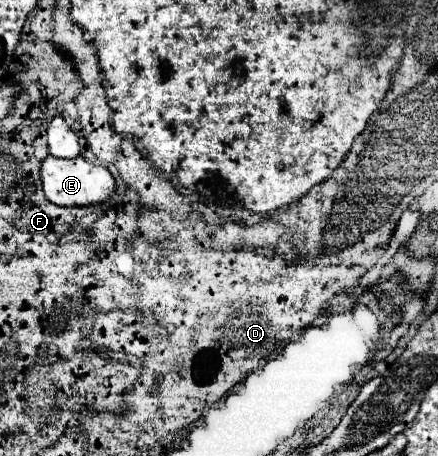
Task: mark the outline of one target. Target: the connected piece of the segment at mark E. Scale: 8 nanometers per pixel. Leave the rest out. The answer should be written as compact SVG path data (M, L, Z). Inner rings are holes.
M47 155L41 163L41 181L45 189L45 197L61 207L89 207L97 205L109 199L109 195L115 191L115 181L107 167L93 165L85 161L81 155L73 159L59 159L53 155Z

